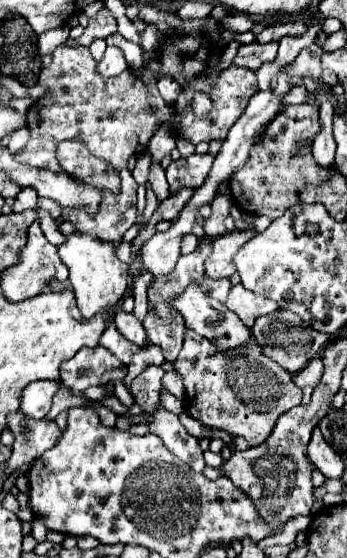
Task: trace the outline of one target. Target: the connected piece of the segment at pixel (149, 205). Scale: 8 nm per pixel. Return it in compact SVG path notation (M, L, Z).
M147 182L146 185L148 186L148 190L146 195L146 206L143 212L142 225L146 224L146 222L150 220L158 205L157 197L150 188L149 182Z

